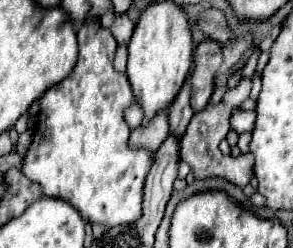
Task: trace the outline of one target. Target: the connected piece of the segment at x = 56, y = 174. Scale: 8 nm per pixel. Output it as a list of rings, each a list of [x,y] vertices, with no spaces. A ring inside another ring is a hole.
[[[99,20],[85,22],[77,34],[79,34],[77,66],[65,80],[51,86],[41,96],[35,140],[23,160],[21,172],[25,174],[27,180],[37,182],[45,196],[65,198],[81,212],[85,220],[93,224],[105,224],[111,228],[141,218],[143,184],[145,184],[145,174],[149,172],[149,166],[153,162],[153,156],[147,150],[131,150],[127,146],[129,126],[123,118],[123,112],[131,102],[135,102],[135,98],[127,74],[121,74],[113,68],[113,56],[117,50],[113,34],[109,34],[109,28],[103,28]]]

